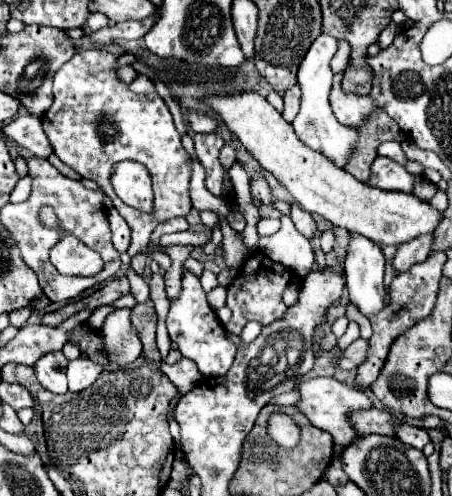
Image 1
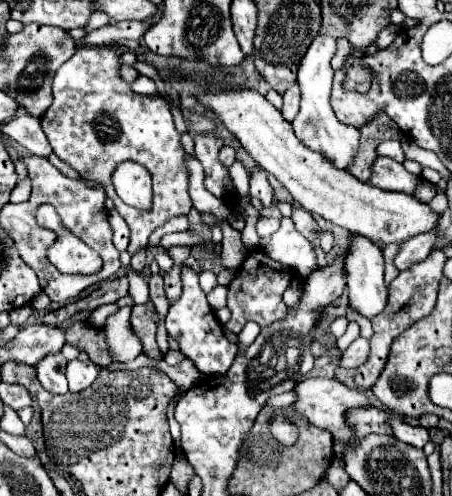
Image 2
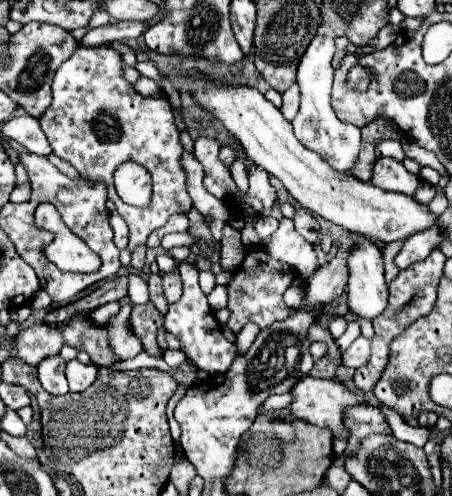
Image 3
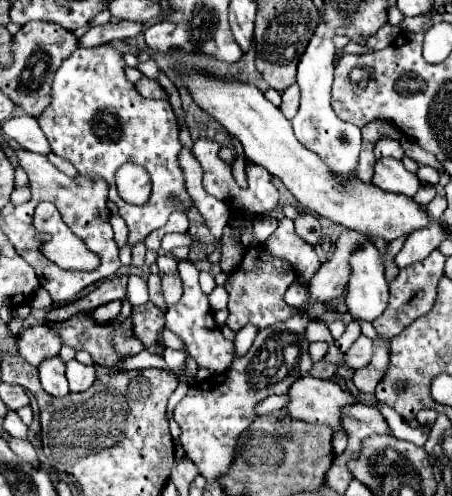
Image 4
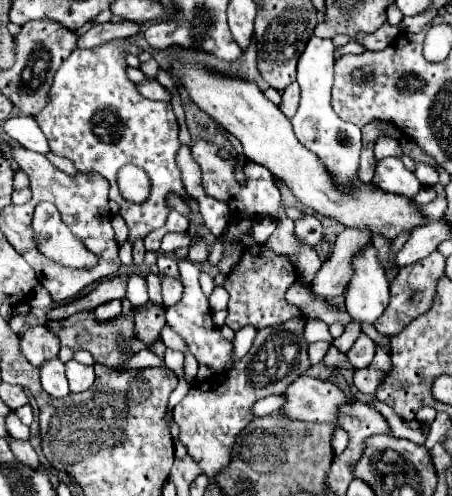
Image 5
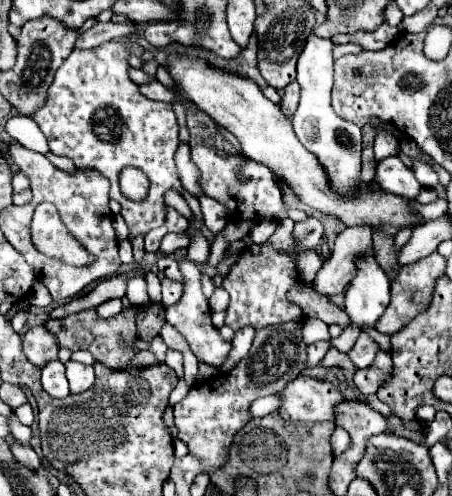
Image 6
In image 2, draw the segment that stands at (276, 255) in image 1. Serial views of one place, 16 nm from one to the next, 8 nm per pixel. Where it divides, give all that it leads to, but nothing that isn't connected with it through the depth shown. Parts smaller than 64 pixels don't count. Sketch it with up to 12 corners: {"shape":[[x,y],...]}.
{"shape":[[284,218],[260,248],[308,278],[318,266],[312,244]]}

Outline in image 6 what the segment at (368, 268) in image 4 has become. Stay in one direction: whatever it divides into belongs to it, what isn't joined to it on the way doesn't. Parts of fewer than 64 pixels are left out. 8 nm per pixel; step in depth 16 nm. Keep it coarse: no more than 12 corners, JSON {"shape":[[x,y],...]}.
{"shape":[[374,252],[358,260],[346,314],[364,330],[390,304],[390,280]]}

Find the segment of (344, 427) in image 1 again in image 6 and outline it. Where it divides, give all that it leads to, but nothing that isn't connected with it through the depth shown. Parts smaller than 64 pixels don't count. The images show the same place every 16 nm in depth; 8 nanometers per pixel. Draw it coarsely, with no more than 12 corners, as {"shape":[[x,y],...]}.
{"shape":[[310,376],[274,396],[286,422],[332,420],[344,400],[336,386]]}

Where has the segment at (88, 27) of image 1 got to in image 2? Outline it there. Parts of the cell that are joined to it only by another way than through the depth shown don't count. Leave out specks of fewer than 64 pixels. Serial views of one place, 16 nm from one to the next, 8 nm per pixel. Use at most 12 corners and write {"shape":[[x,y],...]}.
{"shape":[[94,12],[90,16],[86,30],[106,26],[110,16],[106,12]]}

